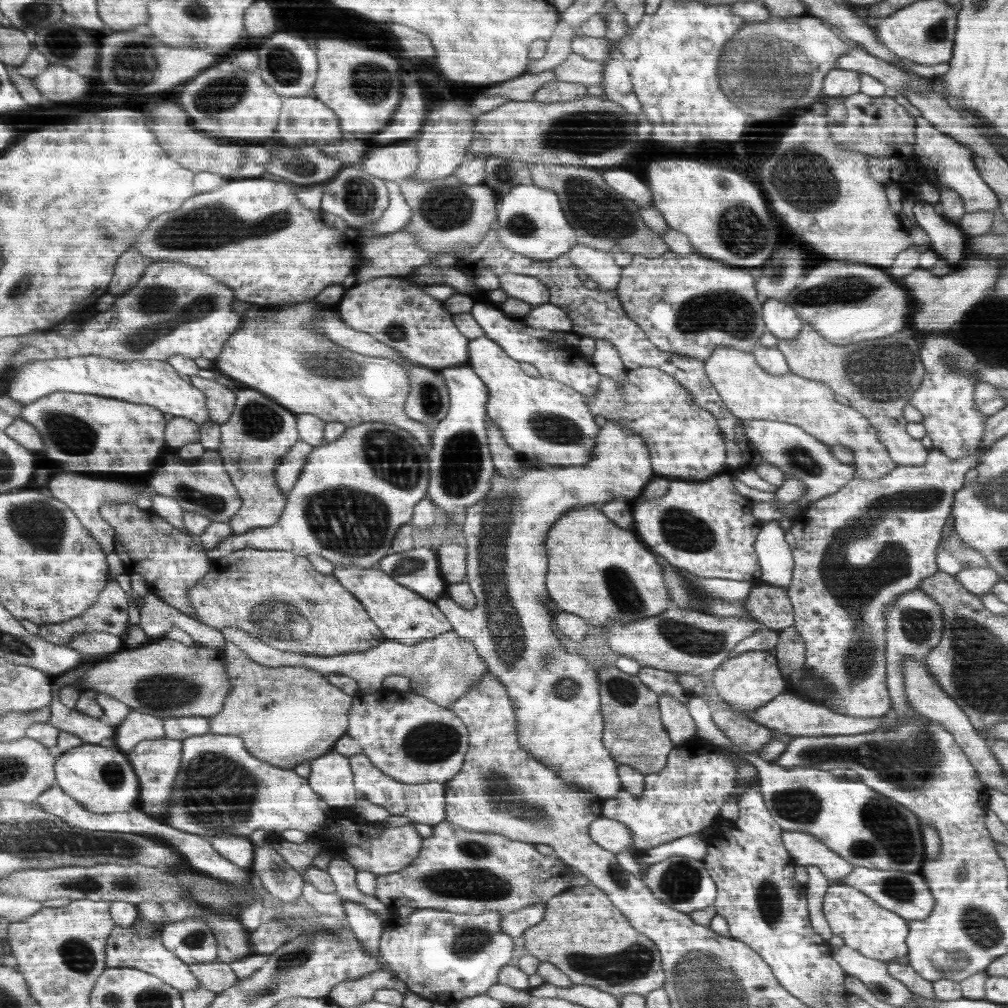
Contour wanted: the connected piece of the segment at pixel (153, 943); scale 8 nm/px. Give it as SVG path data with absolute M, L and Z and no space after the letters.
M142 914L132 927L116 925L107 946L109 968L138 968L145 970L150 974L158 975L168 983L172 983L172 986L182 992L202 987L198 976L192 972L191 965L178 957L174 951L168 949L164 944L163 928L163 925L152 921L152 919L147 919Z

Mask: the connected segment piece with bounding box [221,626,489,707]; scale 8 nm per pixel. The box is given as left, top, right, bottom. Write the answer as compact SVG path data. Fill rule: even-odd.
M234 626L221 631L227 642L238 644L252 662L260 663L262 666L268 668L304 666L318 671L324 676L335 673L344 674L354 678L359 684L359 692L364 694L377 692L382 687L383 681L391 675L406 675L406 678L411 679L410 690L413 693L424 695L424 698L432 699L432 702L439 703L443 707L450 707L450 703L463 697L474 685L478 685L482 681L484 673L489 672L484 658L480 658L480 654L476 652L476 646L453 630L438 634L436 638L422 639L414 646L394 640L384 640L374 649L352 651L334 656L282 652L268 646L265 642L260 642L260 639L254 638L248 632L234 628Z

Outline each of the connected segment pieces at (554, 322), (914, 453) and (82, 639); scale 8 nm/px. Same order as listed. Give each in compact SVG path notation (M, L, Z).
M549 303L534 306L530 314L525 315L521 320L524 326L538 330L571 332L572 329L572 321L566 312Z
M879 436L879 440L887 447L897 466L926 462L928 450L922 446L922 441L912 440L912 436Z
M88 631L88 633L76 635L68 645L72 646L74 650L82 652L82 654L94 654L94 656L101 654L106 657L114 655L125 648L125 644L120 636L104 631Z

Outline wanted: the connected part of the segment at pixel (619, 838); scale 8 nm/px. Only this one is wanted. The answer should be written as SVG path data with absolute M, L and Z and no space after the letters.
M600 816L591 823L590 834L596 843L614 854L631 850L632 834L620 822Z

